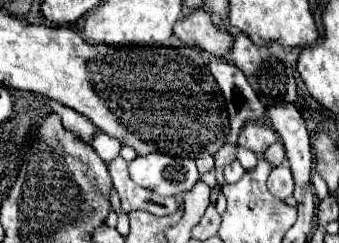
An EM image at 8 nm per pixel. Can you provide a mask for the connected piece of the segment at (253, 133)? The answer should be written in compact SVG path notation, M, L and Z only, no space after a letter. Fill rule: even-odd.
M258 123L244 125L238 137L238 145L254 151L256 155L262 155L274 141L276 141L276 133L270 127Z

